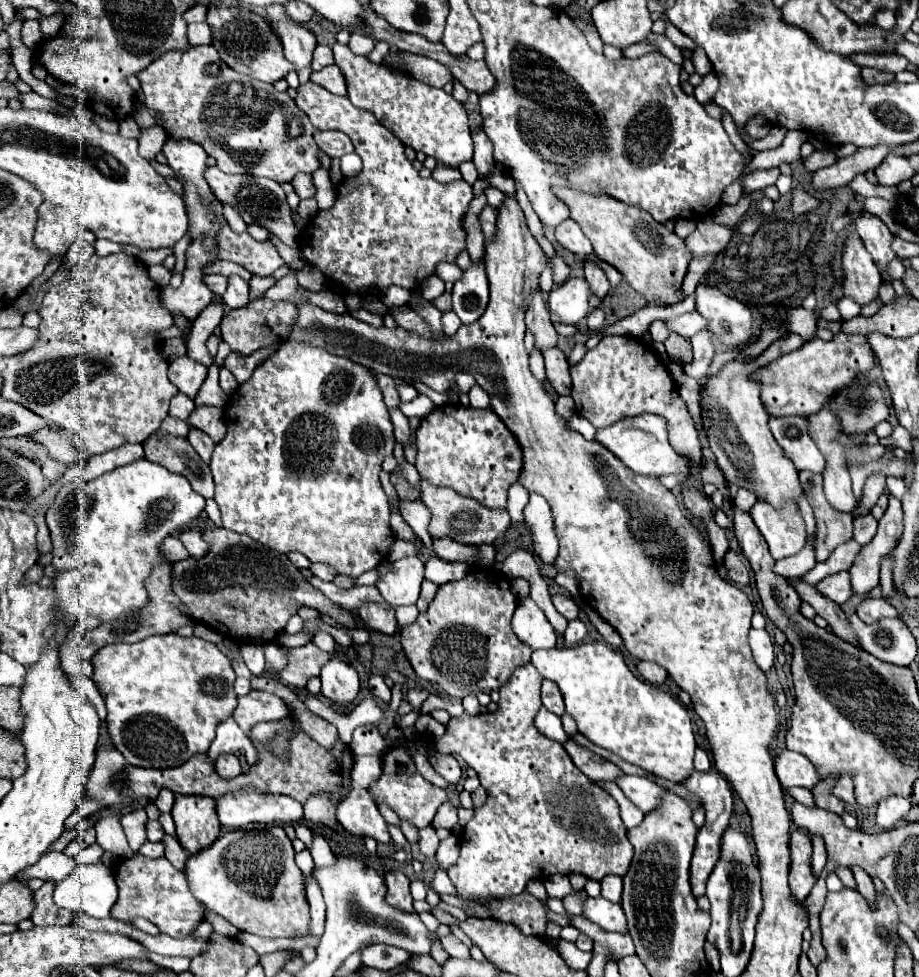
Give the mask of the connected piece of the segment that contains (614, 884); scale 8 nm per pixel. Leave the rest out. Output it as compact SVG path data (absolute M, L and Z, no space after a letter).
M606 876L602 882L602 896L612 900L612 902L620 902L620 894L622 894L622 878L620 876Z

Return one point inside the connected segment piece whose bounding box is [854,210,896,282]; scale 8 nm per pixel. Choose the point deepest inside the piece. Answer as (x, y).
(877, 238)

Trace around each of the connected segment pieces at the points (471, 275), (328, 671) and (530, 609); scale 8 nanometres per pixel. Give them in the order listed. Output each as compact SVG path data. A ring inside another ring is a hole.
M482 262L468 268L464 276L454 284L452 302L454 312L462 324L472 324L484 314L488 304L488 278Z
M332 656L322 666L320 680L322 680L322 696L332 700L340 708L346 708L358 696L360 690L358 672L338 656Z
M532 598L520 600L512 618L512 628L514 634L532 650L556 646L556 632Z

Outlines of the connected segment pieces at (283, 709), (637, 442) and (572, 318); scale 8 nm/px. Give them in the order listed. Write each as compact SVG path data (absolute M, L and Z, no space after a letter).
M252 690L248 696L238 698L238 708L234 712L234 718L238 720L242 730L248 734L254 724L280 720L282 716L286 716L286 712L290 712L286 702L276 694Z
M640 414L634 418L624 418L608 428L598 430L596 440L610 448L630 470L640 474L654 474L654 476L666 476L676 474L680 478L690 474L690 460L682 454L678 454L672 444L668 442L668 422L662 416L654 414Z
M570 278L552 288L550 310L560 318L560 324L578 324L588 314L590 286L584 278Z

